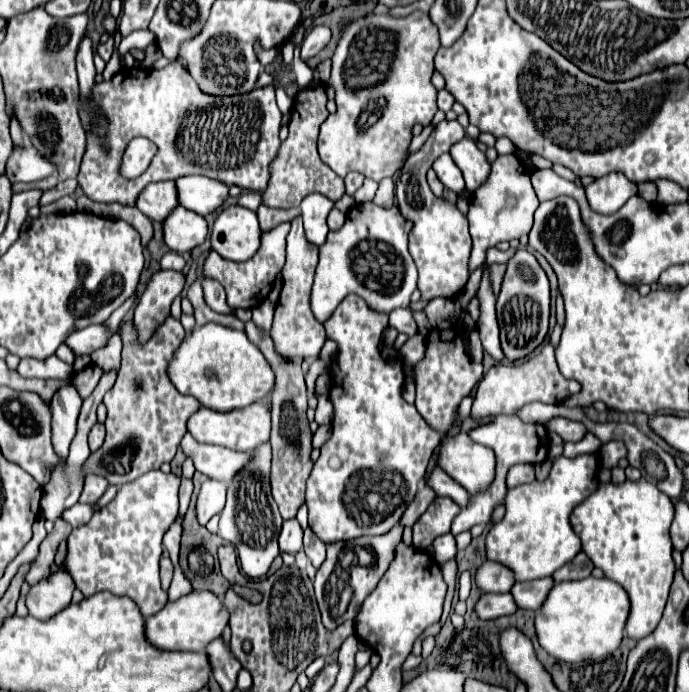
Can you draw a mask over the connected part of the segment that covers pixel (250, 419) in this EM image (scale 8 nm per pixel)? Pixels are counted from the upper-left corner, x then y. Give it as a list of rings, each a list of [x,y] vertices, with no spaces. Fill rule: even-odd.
[[[254,402],[246,408],[238,408],[232,412],[212,412],[208,408],[198,408],[186,422],[188,432],[204,442],[204,444],[218,444],[238,452],[252,452],[252,448],[268,442],[270,432],[270,410],[264,408],[264,402]]]

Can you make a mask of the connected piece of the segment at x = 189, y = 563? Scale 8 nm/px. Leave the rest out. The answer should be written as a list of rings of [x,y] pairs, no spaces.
[[[195,472],[192,478],[194,490],[190,500],[186,516],[182,520],[182,546],[180,546],[180,568],[184,576],[192,582],[194,590],[206,590],[206,578],[210,578],[214,562],[216,562],[216,550],[222,546],[220,536],[212,536],[206,528],[200,528],[196,524],[196,506],[197,496],[199,494],[201,483],[208,477],[202,473]]]

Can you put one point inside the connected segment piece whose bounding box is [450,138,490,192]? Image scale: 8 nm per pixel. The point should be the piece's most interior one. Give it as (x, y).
(474, 166)

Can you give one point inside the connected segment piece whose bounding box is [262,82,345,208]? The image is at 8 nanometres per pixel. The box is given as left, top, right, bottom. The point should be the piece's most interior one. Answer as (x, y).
(297, 171)

